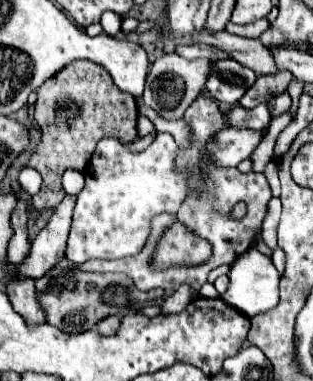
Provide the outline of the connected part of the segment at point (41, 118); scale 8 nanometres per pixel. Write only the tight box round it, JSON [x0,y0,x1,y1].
[27,61,139,215]

